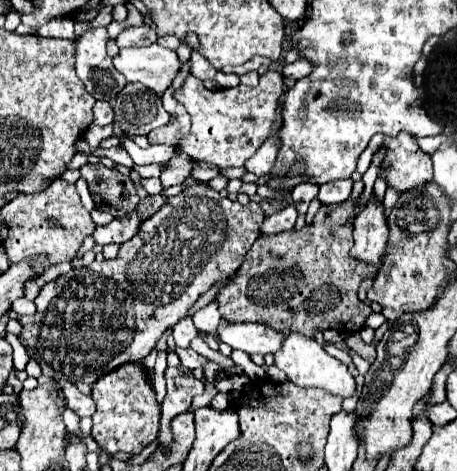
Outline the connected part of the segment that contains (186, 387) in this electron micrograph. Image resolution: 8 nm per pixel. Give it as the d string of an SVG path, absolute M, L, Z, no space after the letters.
M166 368L166 384L168 392L162 404L162 418L160 418L160 446L172 440L170 434L170 422L182 414L184 410L190 408L190 402L194 396L204 392L204 384L194 378L192 372L182 370L182 368Z

